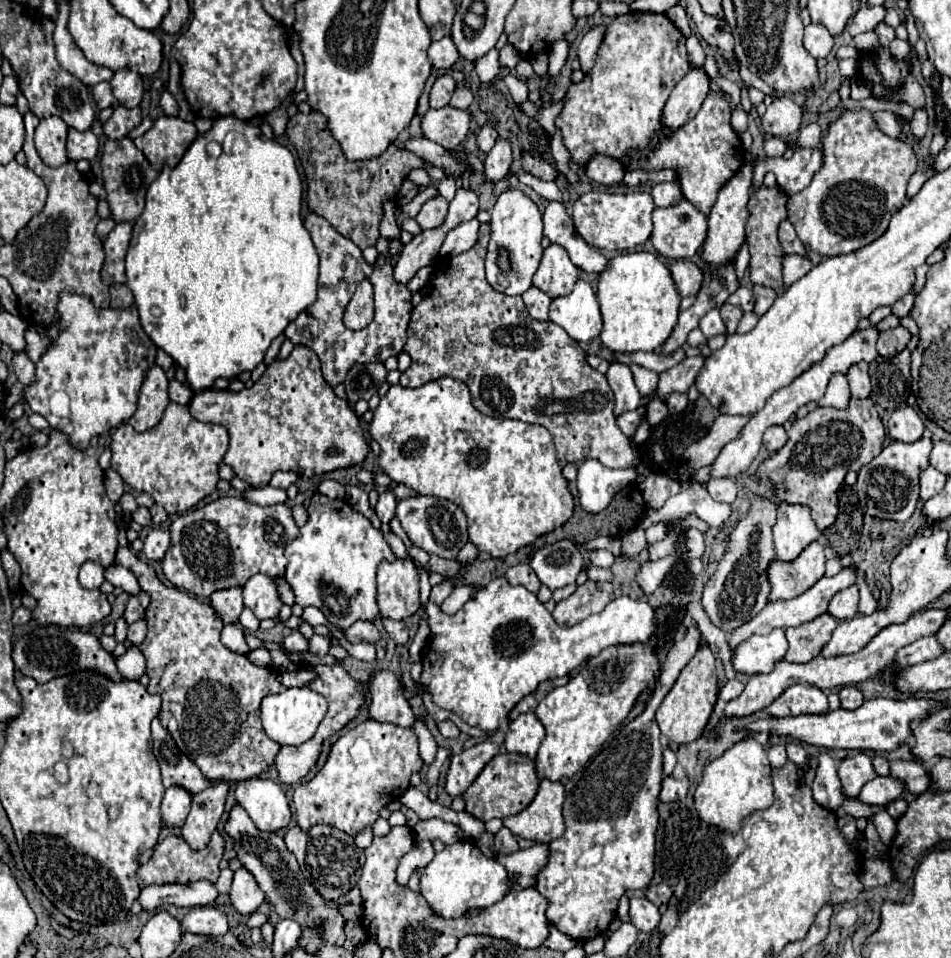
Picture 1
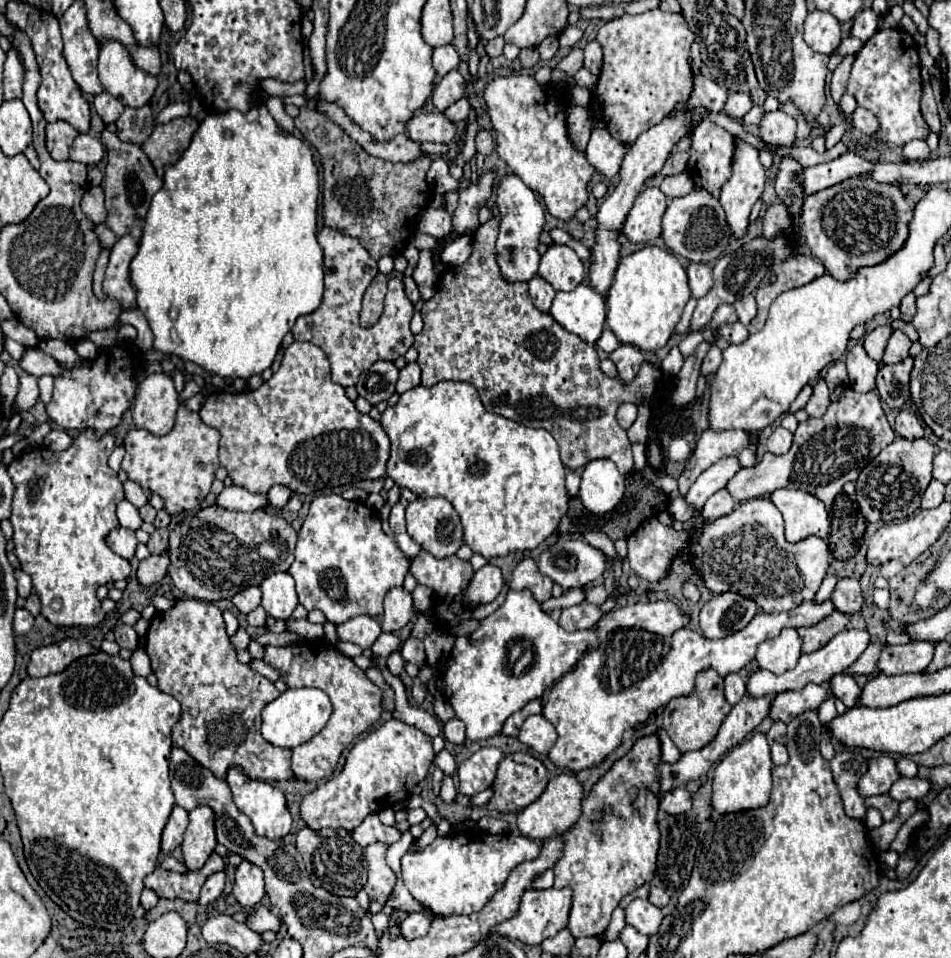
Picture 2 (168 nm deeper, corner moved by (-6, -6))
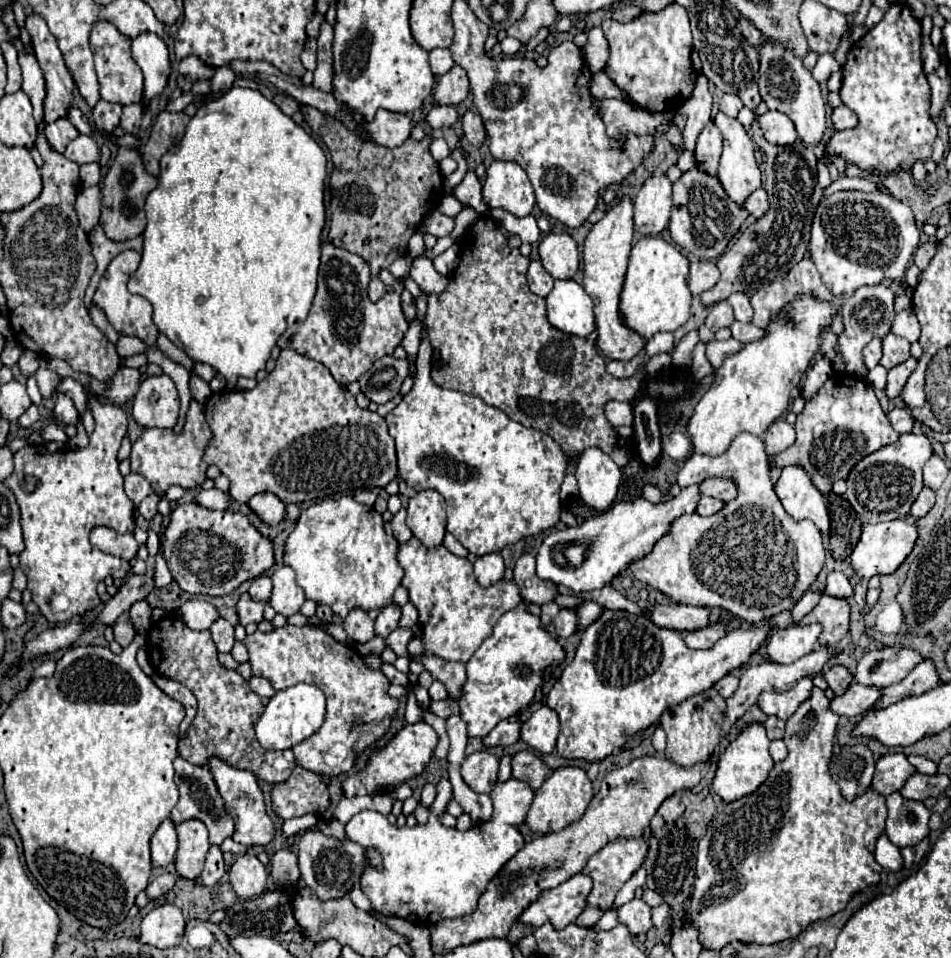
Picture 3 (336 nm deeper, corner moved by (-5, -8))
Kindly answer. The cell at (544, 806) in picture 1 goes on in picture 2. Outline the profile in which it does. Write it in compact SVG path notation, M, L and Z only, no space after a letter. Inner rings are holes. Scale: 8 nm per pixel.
M573 774L553 776L545 792L517 814L517 826L521 834L531 840L549 840L553 834L563 834L573 828L573 824L581 816L581 802L583 802L583 784Z

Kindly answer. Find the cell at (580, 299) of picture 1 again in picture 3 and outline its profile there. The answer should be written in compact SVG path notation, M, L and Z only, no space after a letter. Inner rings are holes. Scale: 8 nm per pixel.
M556 280L546 298L548 322L568 334L590 336L596 330L592 298L574 280Z

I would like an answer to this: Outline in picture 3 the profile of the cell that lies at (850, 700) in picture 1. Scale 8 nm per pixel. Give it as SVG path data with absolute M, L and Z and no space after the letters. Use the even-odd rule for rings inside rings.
M832 666L830 670L824 672L824 678L826 678L828 686L834 690L836 696L844 694L848 690L848 686L852 684L852 680L854 680L854 676L850 674L850 670L844 668L844 666Z

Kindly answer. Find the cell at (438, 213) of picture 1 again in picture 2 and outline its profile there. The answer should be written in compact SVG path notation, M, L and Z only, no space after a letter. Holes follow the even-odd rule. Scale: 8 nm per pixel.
M425 208L417 218L417 230L441 240L451 232L451 216L443 208Z

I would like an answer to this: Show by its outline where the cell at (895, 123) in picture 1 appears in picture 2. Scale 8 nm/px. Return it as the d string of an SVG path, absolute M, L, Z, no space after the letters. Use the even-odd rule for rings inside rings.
M855 108L855 112L851 114L851 124L855 130L871 136L871 132L875 132L877 128L877 120L875 116L871 116L871 112L867 112L865 108Z

